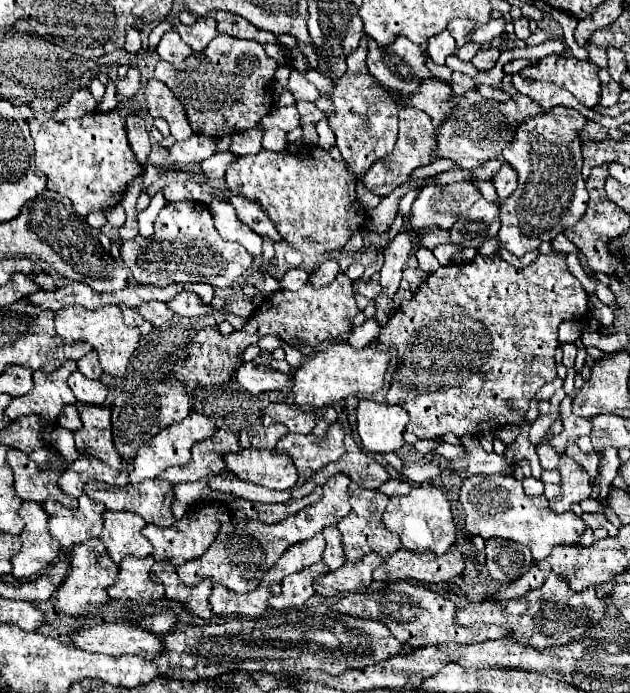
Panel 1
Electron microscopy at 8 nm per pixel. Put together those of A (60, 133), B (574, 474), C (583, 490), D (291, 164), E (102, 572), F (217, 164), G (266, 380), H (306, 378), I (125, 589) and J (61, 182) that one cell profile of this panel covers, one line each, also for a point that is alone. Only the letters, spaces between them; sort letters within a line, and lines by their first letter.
A J
B C
D
E
F
G
H
I

